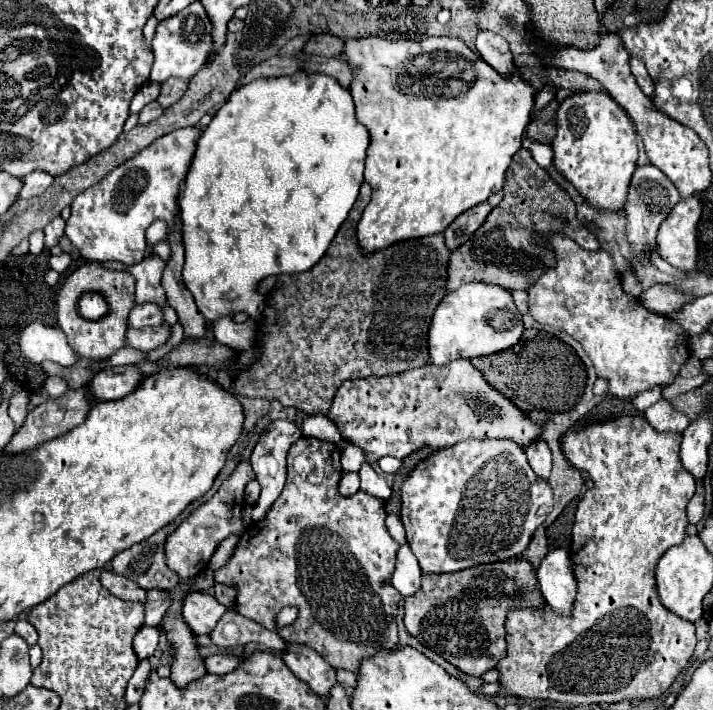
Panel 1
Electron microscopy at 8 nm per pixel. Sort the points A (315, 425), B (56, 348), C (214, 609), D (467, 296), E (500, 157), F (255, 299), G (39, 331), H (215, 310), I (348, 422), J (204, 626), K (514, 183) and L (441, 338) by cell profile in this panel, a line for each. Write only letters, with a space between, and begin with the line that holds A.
A
B G
C J
D L
E
F H
I
K

